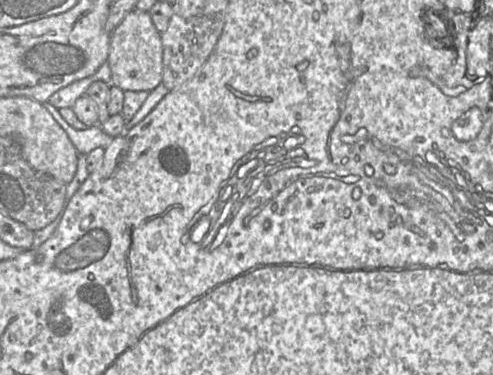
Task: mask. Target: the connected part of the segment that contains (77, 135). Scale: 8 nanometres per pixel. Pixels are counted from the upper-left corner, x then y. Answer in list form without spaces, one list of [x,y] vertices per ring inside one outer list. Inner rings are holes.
[[[44,102],[42,104],[67,133],[76,150],[83,155],[88,155],[92,150],[98,147],[106,148],[114,139],[107,135],[100,125],[94,125],[85,130],[77,130],[65,121],[59,113],[59,109],[52,106],[49,102]]]

